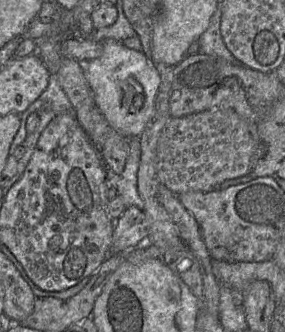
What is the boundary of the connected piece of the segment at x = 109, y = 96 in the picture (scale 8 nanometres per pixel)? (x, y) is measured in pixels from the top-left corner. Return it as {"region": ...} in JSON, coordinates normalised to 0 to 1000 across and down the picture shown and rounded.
{"region":[[[396,117],[365,120],[358,136],[351,172],[288,187],[333,310],[375,370],[421,407],[488,413],[537,343],[561,229],[533,178],[498,154],[453,148],[428,123]]]}

